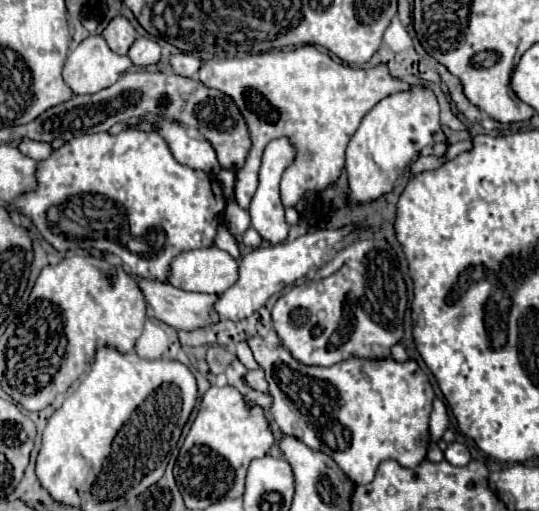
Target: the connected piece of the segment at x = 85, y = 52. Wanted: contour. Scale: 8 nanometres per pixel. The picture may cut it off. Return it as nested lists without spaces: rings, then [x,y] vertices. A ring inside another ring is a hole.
[[[95,35],[81,41],[81,45],[67,57],[63,67],[63,81],[71,87],[73,95],[91,95],[95,91],[111,87],[131,65],[131,59],[113,53],[107,47],[107,41],[101,35]]]

